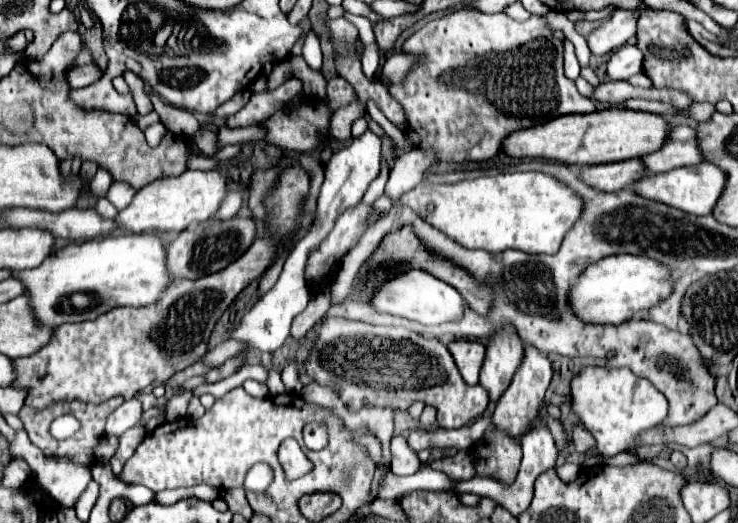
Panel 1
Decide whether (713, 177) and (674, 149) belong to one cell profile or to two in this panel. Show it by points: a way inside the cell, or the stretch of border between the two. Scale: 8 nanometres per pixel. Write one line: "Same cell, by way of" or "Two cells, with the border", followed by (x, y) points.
Two cells, with the border (653, 174), (668, 172), (669, 170), (674, 170), (675, 168), (682, 168), (685, 166), (696, 166), (697, 164), (702, 164), (705, 161)

